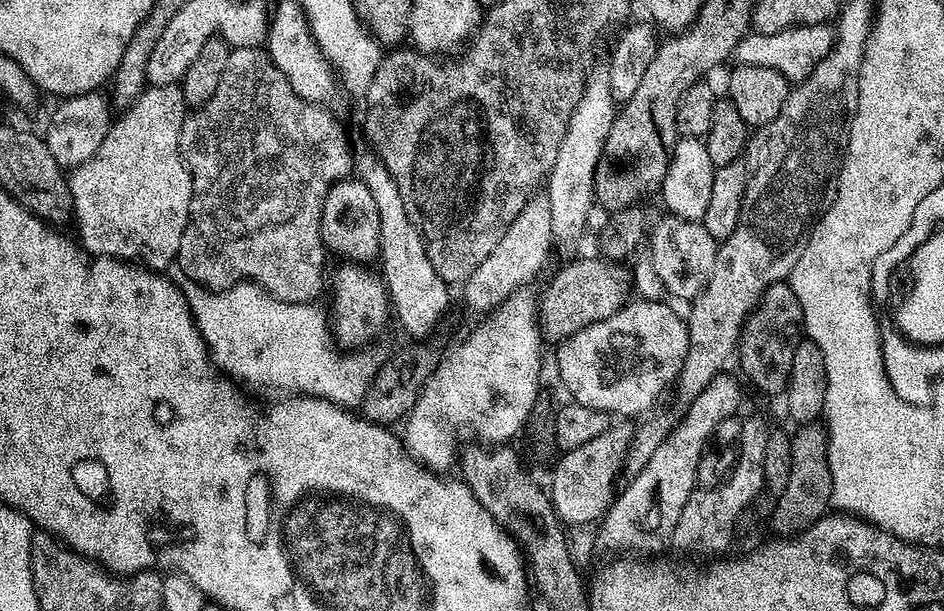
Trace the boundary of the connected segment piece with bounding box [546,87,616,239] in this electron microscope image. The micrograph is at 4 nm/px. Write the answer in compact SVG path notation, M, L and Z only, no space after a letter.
M589 87L581 98L575 112L567 124L566 134L559 144L554 166L546 177L546 195L550 202L551 230L557 239L576 234L585 228L590 210L596 202L595 180L596 166L604 151L610 126L616 113L616 101L611 91Z

